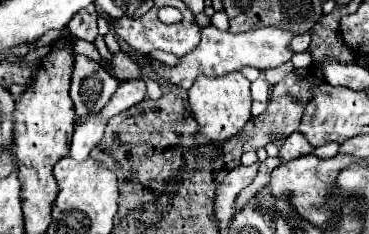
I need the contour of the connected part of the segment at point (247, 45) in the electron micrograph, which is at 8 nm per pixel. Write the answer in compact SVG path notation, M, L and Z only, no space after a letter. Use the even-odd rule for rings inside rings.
M213 24L201 28L201 42L195 50L191 50L189 54L179 58L177 66L167 66L159 60L151 60L149 66L151 70L157 74L157 78L189 90L195 82L197 76L209 76L209 78L219 78L225 76L229 72L241 70L243 66L253 66L259 70L267 70L267 68L275 68L287 60L291 60L293 52L289 50L289 42L295 34L289 30L279 30L279 28L257 28L245 34L231 34L231 32L221 32L217 30Z

